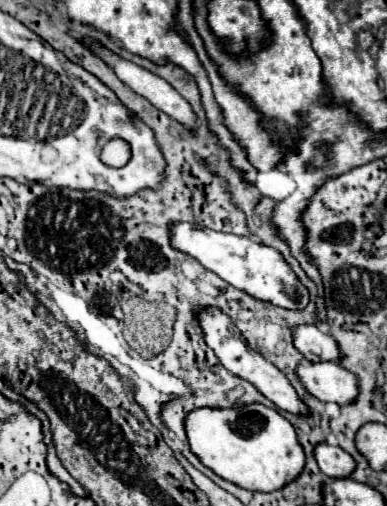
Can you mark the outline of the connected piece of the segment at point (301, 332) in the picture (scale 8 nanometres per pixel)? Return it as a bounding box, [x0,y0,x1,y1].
[294,324,342,362]

